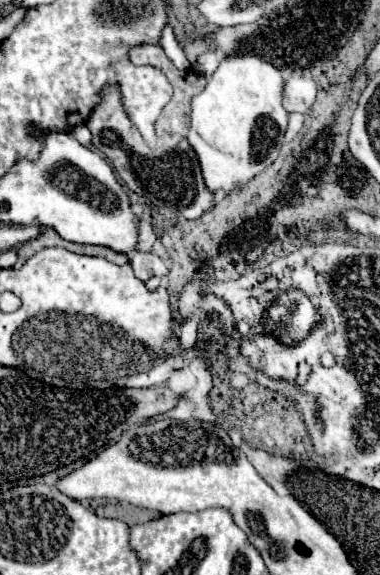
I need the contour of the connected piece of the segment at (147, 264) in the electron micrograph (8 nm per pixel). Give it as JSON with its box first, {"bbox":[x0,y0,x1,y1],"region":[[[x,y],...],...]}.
{"bbox":[131,251,169,281],"region":[[[137,251],[131,257],[131,267],[135,271],[135,277],[139,277],[141,281],[147,281],[153,275],[163,277],[163,275],[169,273],[169,269],[167,269],[167,265],[165,265],[163,259],[159,259],[153,253],[143,253],[143,251]]]}

